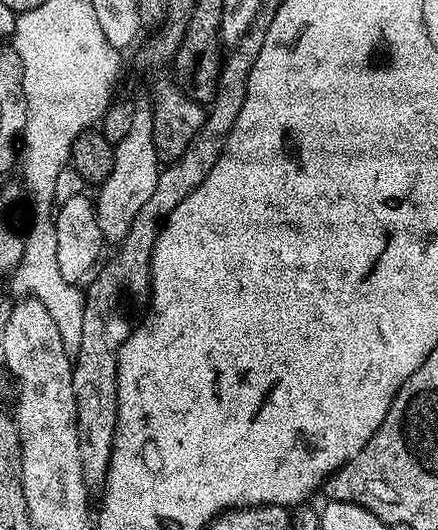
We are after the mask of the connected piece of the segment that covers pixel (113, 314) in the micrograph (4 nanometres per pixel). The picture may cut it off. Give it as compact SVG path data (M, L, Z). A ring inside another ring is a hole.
M253 26L231 49L232 54L229 58L227 55L220 65L216 97L207 105L204 125L200 128L199 134L185 152L180 153L161 171L158 186L154 186L154 194L150 194L150 202L146 202L146 206L138 210L128 231L128 237L120 242L116 250L118 252L108 261L104 260L87 281L89 284L84 292L82 310L82 342L74 349L72 385L76 403L78 458L82 458L82 474L85 483L89 486L103 485L108 477L108 463L116 429L118 354L130 331L130 323L128 324L123 310L120 309L120 303L124 300L124 286L128 280L149 279L154 242L164 221L174 210L174 206L178 206L178 202L189 196L204 181L206 174L210 174L214 162L218 162L220 152L224 148L224 140L230 134L230 130L234 130L234 122L238 122L242 102L246 102L246 86L250 70L254 66L254 58L258 58L258 50L262 50L263 41L264 28Z

